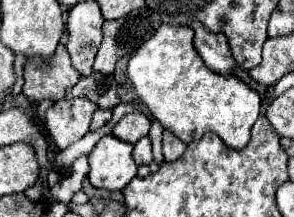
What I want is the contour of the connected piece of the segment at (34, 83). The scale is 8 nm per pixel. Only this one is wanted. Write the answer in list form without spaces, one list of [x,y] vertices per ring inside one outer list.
[[[59,44],[53,58],[27,58],[23,72],[23,94],[33,102],[43,98],[61,100],[65,90],[77,84],[79,76],[81,74],[71,66],[65,46]]]

